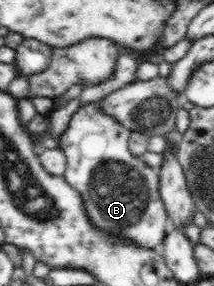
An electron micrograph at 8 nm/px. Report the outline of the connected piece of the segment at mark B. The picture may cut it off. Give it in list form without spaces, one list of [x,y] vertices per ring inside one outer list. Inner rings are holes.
[[[94,101],[79,109],[72,115],[67,129],[60,135],[60,147],[66,156],[65,182],[81,193],[83,208],[87,218],[101,231],[116,235],[121,239],[130,239],[139,247],[161,250],[161,245],[170,227],[167,211],[159,193],[160,169],[148,167],[140,157],[135,157],[129,150],[131,130],[121,125],[117,119],[107,114],[101,101]]]

